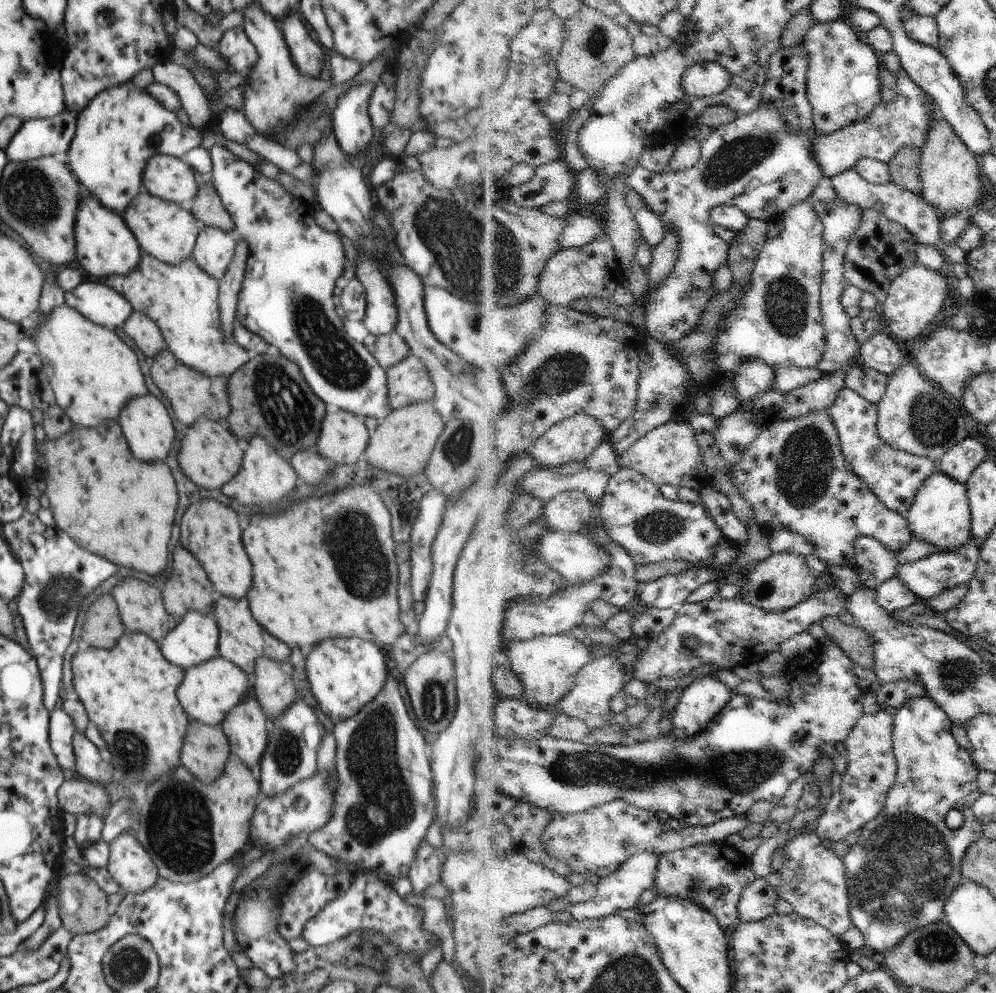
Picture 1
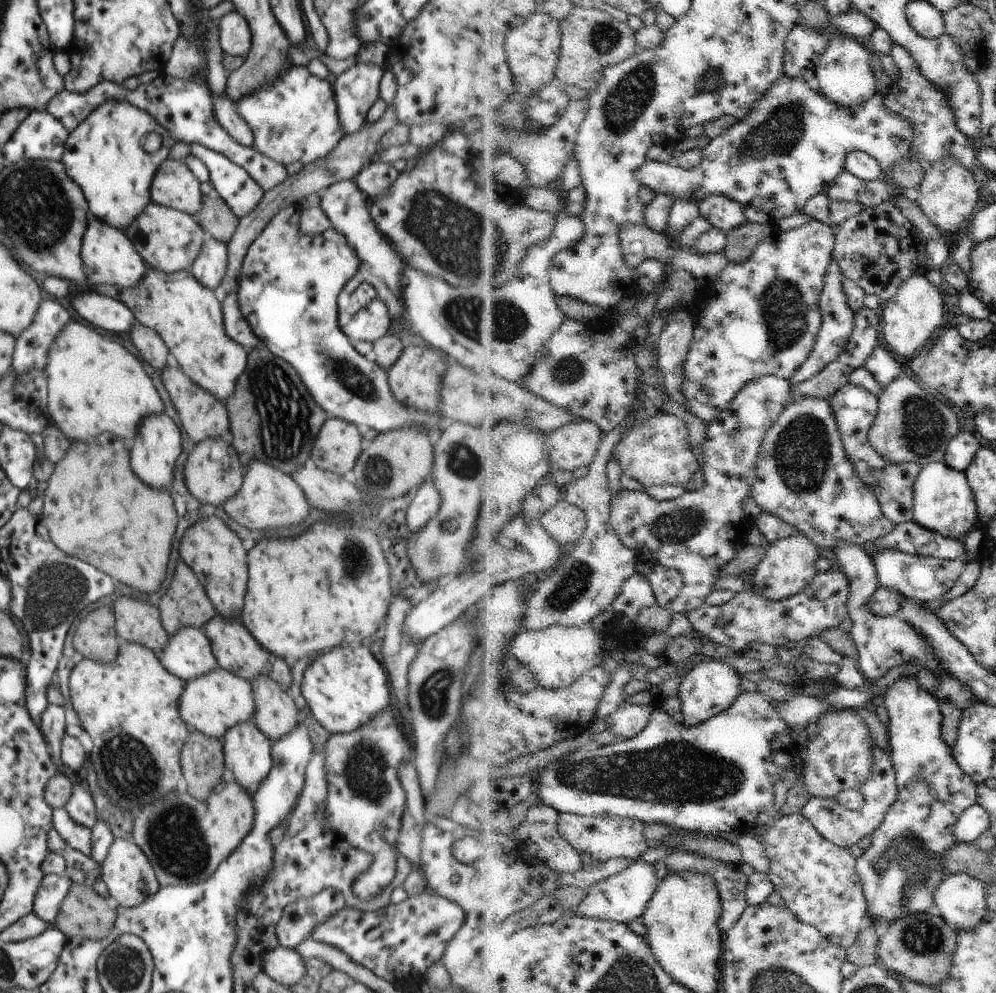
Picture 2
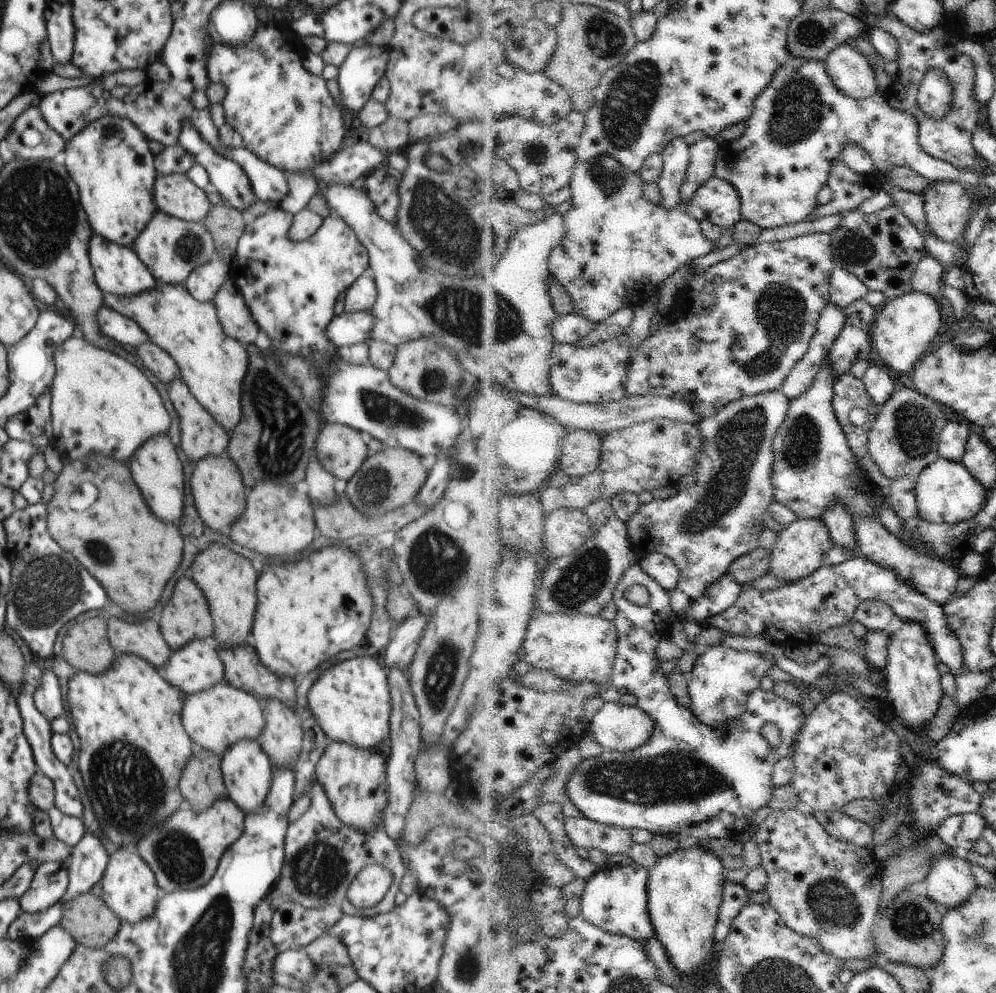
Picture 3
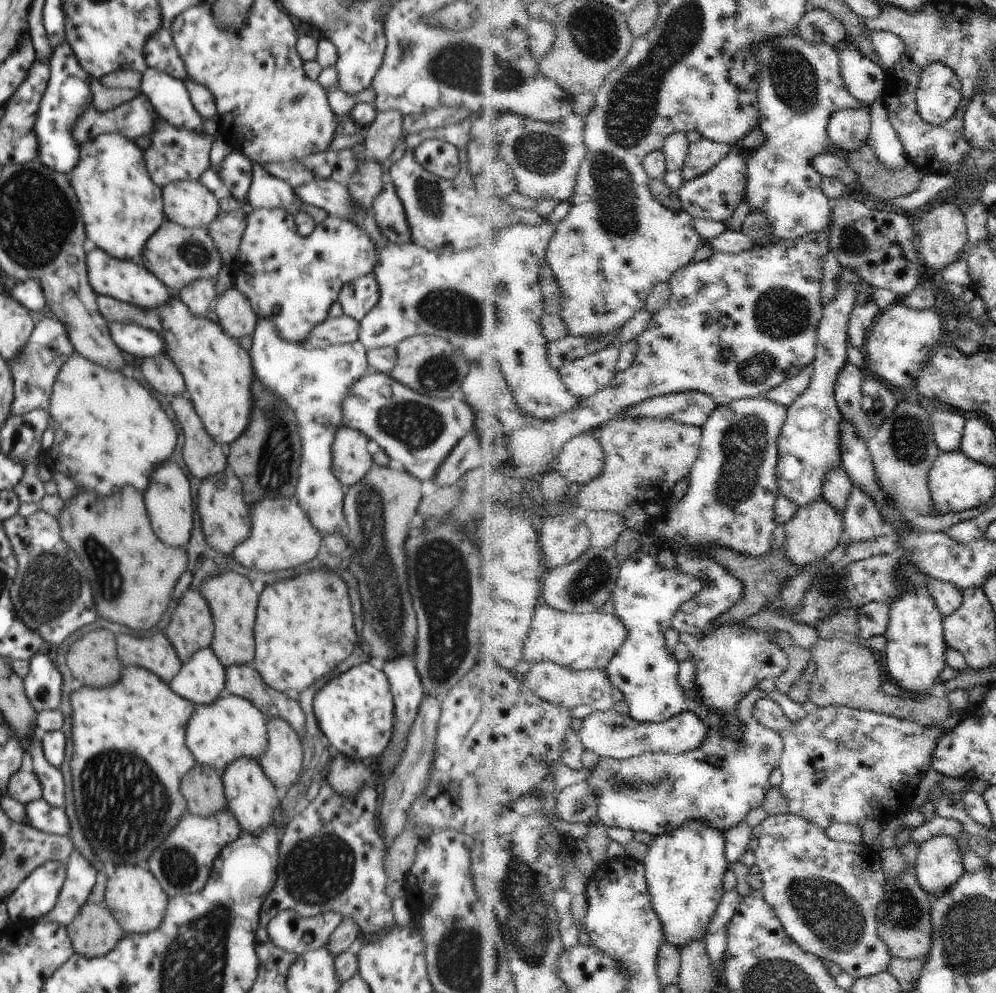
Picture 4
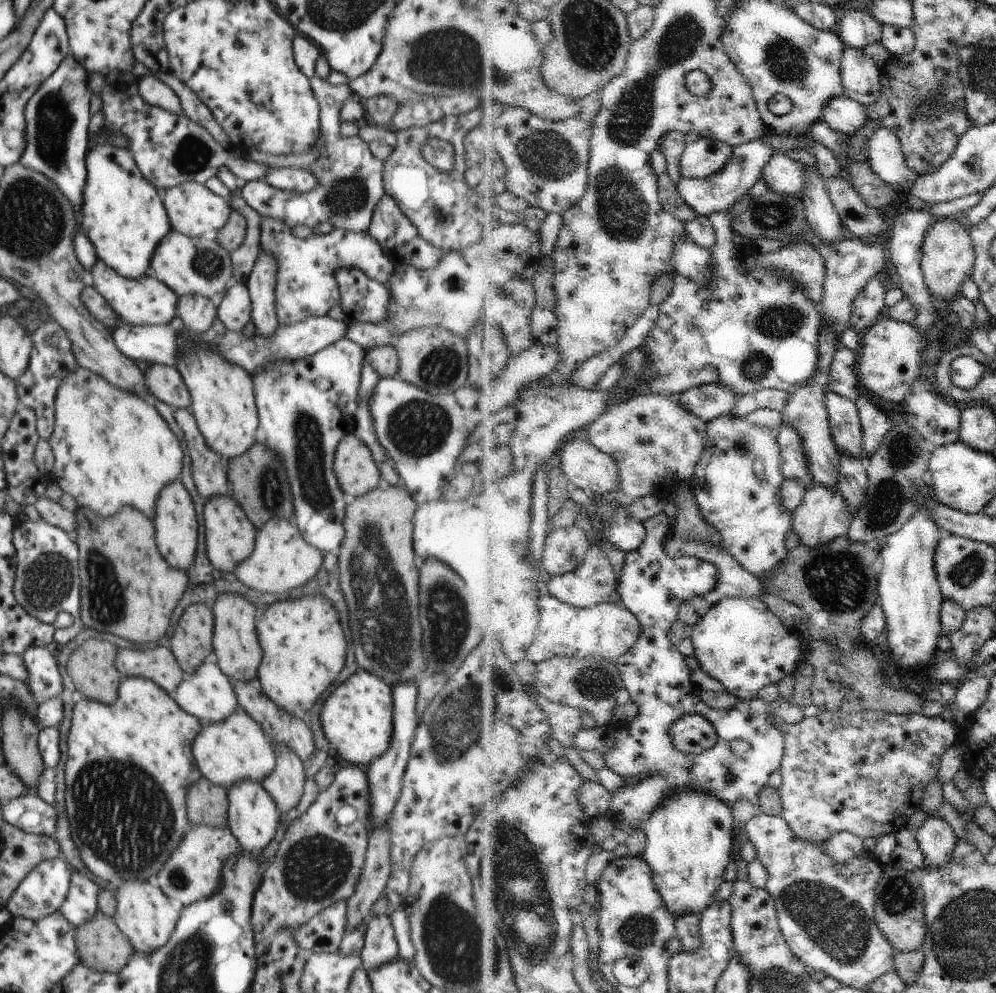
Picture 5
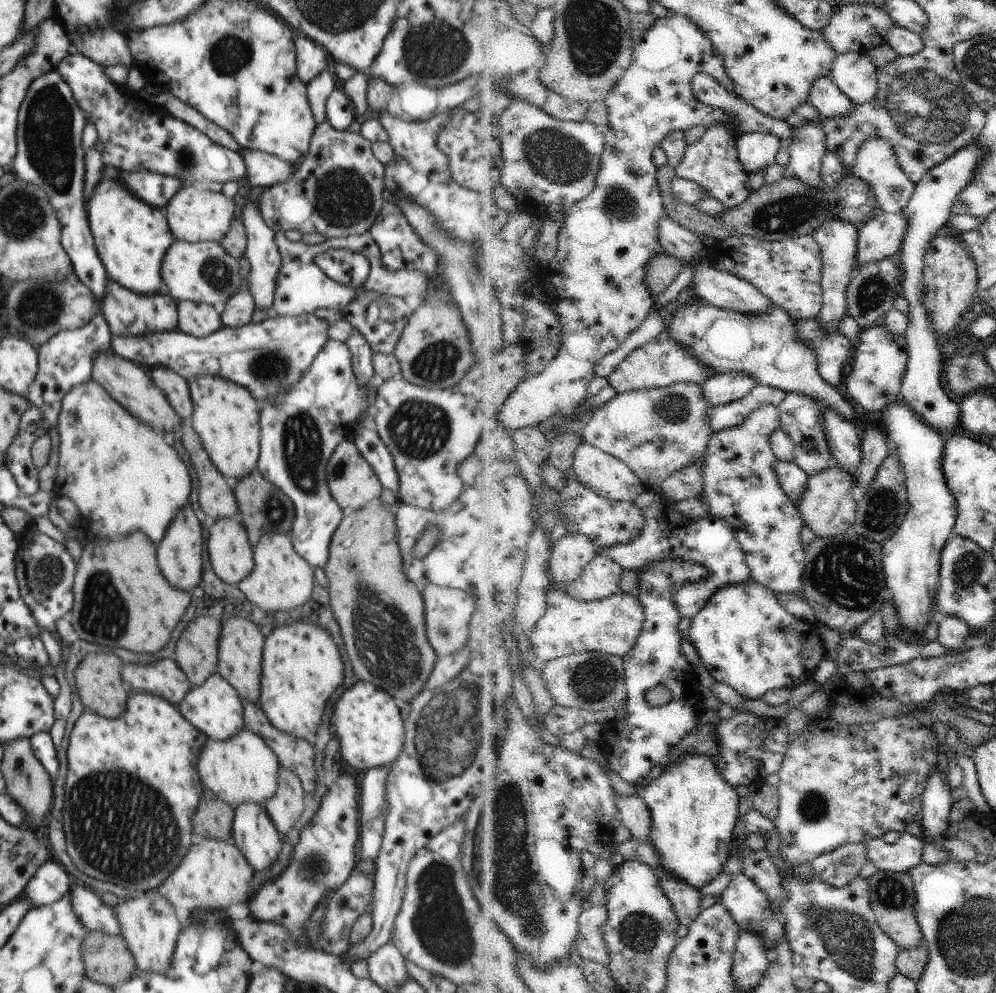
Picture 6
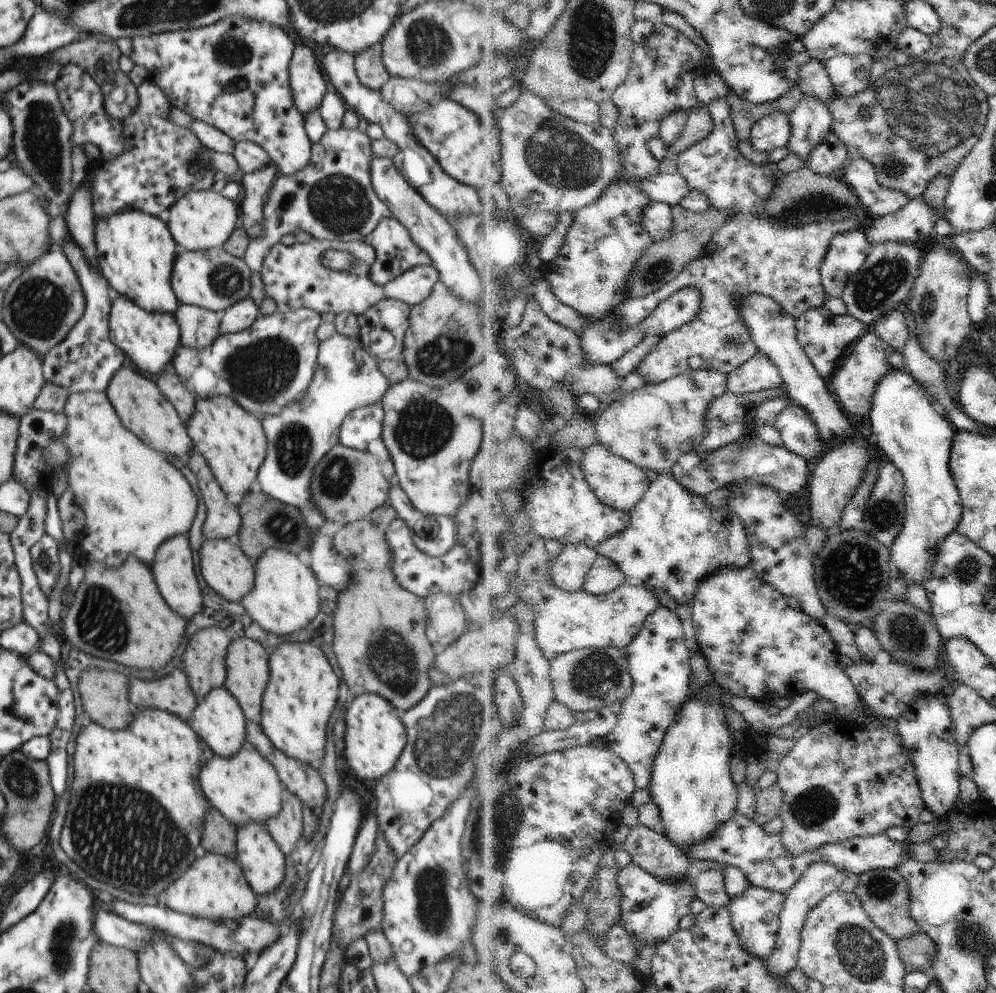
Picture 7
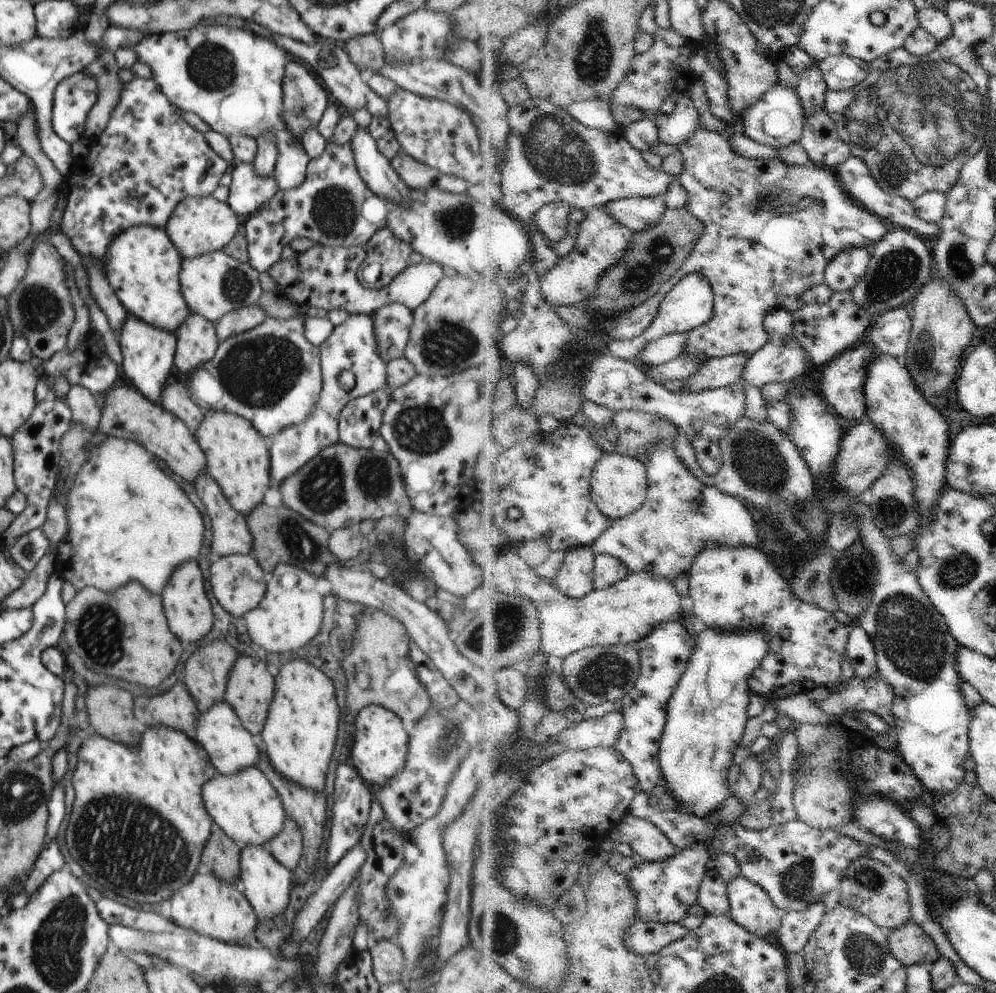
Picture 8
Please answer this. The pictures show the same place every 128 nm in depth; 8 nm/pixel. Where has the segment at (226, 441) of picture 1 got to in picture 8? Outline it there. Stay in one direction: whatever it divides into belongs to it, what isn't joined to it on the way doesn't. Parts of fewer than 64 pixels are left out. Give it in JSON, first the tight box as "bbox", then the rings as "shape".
{"bbox":[209,553,267,617],"shape":[[[232,553],[223,557],[216,556],[209,566],[210,586],[221,607],[233,617],[242,617],[245,612],[257,607],[266,590],[267,574],[260,568],[251,553]]]}

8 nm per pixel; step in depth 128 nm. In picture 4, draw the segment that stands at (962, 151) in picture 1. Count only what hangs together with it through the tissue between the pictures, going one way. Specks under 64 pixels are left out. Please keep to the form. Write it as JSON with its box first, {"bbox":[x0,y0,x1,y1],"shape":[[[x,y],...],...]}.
{"bbox":[917,203,969,276],"shape":[[[952,203],[933,204],[932,208],[918,221],[917,227],[920,237],[919,252],[926,262],[927,273],[930,276],[942,274],[942,270],[946,270],[946,266],[952,266],[954,260],[958,260],[962,256],[962,252],[966,250],[966,244],[969,243],[964,214],[958,212],[958,208]]]}

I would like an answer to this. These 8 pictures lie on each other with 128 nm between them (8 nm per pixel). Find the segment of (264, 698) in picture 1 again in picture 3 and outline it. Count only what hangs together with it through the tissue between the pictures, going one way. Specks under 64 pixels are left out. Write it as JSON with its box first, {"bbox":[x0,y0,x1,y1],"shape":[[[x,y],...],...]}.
{"bbox":[258,700,303,770],"shape":[[[280,700],[263,703],[264,732],[258,742],[275,770],[293,766],[300,756],[303,732],[295,710],[282,704]]]}

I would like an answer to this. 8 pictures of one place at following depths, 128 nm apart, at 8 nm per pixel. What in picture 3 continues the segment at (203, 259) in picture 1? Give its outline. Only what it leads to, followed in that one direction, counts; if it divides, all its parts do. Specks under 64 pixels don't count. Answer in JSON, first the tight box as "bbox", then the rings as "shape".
{"bbox":[186,254,230,302],"shape":[[[218,254],[204,266],[196,268],[186,280],[186,290],[198,302],[213,302],[214,296],[229,278],[230,266]]]}

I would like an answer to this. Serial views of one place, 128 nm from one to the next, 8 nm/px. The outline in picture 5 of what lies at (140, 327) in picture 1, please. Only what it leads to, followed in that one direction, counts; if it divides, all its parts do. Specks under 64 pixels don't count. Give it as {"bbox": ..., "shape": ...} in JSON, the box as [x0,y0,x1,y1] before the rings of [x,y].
{"bbox":[144,365,191,410],"shape":[[[150,365],[144,374],[144,379],[149,391],[164,404],[174,410],[191,408],[190,394],[175,366]]]}

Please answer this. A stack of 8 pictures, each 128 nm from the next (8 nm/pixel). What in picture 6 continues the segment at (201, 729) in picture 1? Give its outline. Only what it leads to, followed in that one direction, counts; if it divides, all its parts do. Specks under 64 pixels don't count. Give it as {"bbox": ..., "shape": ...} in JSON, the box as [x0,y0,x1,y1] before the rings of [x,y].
{"bbox":[192,787,234,841],"shape":[[[203,787],[200,802],[196,807],[196,814],[192,818],[194,836],[200,832],[202,837],[214,837],[223,841],[232,841],[234,809],[210,789]]]}

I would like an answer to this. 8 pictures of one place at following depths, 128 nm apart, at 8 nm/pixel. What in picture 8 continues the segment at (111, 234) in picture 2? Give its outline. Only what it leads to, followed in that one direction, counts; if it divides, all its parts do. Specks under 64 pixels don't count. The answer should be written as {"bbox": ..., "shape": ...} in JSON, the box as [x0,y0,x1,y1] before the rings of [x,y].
{"bbox":[116,312,177,403],"shape":[[[127,312],[127,317],[117,332],[116,338],[123,354],[123,364],[120,366],[120,370],[124,373],[127,384],[136,387],[148,400],[160,403],[166,378],[172,370],[172,364],[175,364],[177,335],[156,328]]]}

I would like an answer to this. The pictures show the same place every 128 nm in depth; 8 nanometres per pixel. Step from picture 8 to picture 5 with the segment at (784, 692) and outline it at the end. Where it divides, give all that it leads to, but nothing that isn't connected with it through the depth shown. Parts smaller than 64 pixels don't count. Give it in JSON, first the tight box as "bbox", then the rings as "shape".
{"bbox":[693,596,813,701],"shape":[[[748,596],[726,598],[721,604],[716,604],[707,616],[694,628],[693,644],[695,645],[695,657],[699,660],[703,671],[710,677],[721,682],[729,694],[738,696],[742,701],[756,700],[760,696],[760,690],[764,690],[770,684],[779,685],[788,676],[797,674],[810,662],[813,639],[805,640],[799,635],[798,628],[784,626],[782,620],[768,608],[768,604],[762,601],[762,596]]]}

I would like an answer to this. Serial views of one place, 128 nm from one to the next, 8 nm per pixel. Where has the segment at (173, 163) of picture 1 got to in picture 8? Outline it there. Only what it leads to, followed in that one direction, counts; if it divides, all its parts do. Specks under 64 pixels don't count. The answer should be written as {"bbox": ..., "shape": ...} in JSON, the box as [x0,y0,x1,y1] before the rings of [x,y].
{"bbox":[165,195,239,258],"shape":[[[214,195],[188,197],[181,200],[170,215],[165,231],[181,253],[182,258],[194,258],[223,249],[239,231],[238,216],[226,202],[220,202]]]}

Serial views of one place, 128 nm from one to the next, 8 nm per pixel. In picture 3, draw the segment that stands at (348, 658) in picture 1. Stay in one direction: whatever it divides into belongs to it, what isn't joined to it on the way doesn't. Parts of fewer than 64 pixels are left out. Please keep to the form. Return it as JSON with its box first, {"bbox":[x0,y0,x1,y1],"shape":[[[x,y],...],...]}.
{"bbox":[307,656,390,750],"shape":[[[360,656],[332,664],[312,684],[307,702],[316,723],[331,742],[344,742],[356,748],[376,750],[390,735],[390,686],[384,668],[375,657]]]}

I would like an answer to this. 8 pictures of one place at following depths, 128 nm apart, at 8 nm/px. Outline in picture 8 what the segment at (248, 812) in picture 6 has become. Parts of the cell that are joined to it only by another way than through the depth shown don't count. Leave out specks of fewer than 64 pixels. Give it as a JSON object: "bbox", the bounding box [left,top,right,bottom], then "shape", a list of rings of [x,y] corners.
{"bbox":[239,845,294,920],"shape":[[[246,845],[241,849],[239,884],[248,897],[258,920],[266,920],[284,911],[289,902],[294,874],[269,851],[268,845]]]}

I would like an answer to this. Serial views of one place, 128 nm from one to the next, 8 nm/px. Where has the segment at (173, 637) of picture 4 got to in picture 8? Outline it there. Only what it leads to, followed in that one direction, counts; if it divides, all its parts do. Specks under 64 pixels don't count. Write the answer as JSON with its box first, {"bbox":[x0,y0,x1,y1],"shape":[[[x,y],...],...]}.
{"bbox":[182,639,238,713],"shape":[[[216,639],[205,646],[198,647],[186,660],[182,681],[193,696],[200,713],[205,713],[215,702],[224,701],[228,675],[237,658],[238,652],[231,644]]]}

